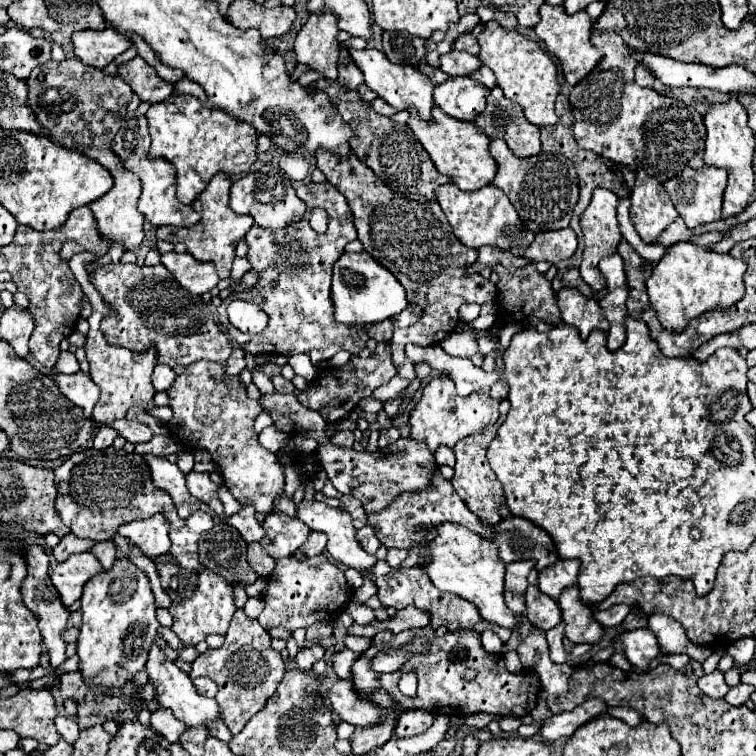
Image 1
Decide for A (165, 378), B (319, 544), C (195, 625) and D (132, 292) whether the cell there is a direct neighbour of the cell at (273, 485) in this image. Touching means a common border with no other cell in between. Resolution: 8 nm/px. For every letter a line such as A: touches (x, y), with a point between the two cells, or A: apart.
A: touches (172, 383)
B: apart
C: apart
D: touches (206, 360)

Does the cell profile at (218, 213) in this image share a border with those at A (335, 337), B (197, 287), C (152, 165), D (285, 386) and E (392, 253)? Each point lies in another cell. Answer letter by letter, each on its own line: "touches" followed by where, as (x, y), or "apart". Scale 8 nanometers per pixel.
A: touches (248, 231)
B: touches (205, 261)
C: touches (184, 226)
D: apart
E: apart

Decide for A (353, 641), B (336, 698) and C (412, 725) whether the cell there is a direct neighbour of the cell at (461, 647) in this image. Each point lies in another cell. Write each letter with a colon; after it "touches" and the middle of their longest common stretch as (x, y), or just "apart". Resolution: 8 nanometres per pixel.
A: touches (367, 648)
B: touches (357, 696)
C: touches (407, 710)

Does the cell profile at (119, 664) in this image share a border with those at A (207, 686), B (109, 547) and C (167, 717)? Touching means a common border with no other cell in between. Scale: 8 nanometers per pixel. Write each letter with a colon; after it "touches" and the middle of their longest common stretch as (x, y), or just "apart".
A: apart
B: touches (111, 566)
C: apart

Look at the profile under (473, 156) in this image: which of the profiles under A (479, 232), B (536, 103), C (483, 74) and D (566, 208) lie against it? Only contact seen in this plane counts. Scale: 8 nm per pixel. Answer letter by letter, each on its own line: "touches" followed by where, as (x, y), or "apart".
A: touches (469, 190)
B: apart
C: apart
D: touches (494, 161)

